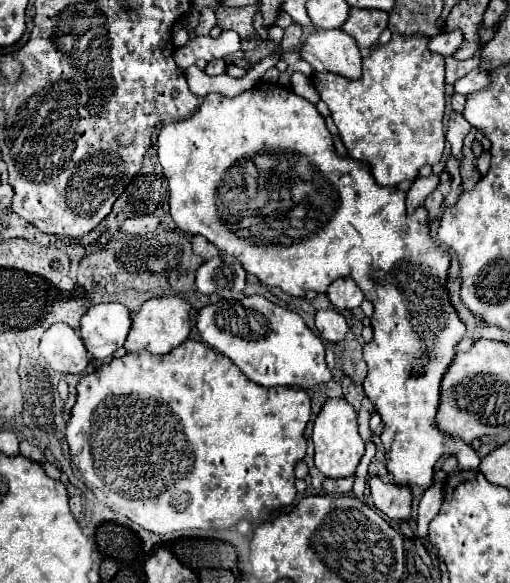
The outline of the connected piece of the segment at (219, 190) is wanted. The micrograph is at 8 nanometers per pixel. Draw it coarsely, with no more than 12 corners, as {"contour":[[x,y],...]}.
{"contour":[[260,82],[158,134],[170,216],[264,286],[374,304],[388,472],[432,486],[466,334],[424,206]]}

